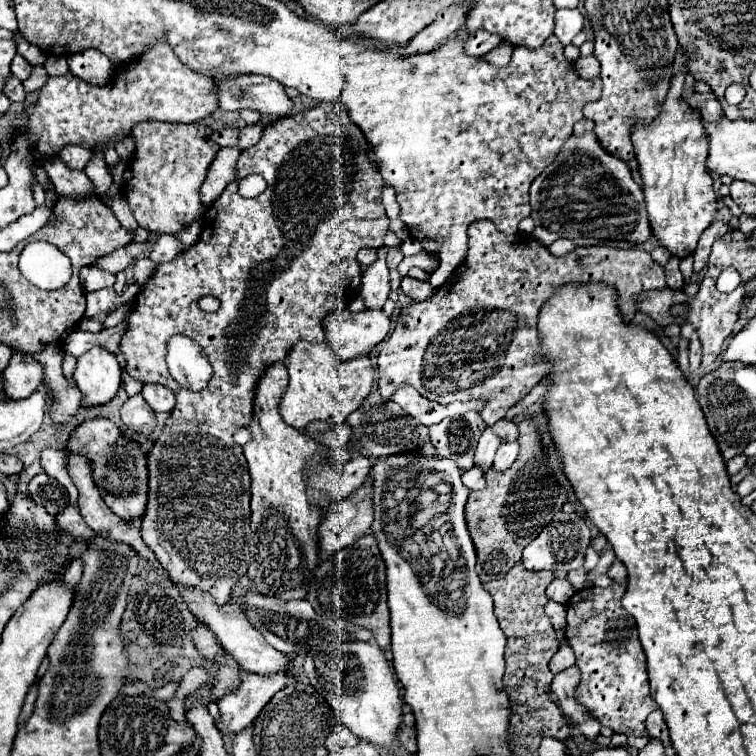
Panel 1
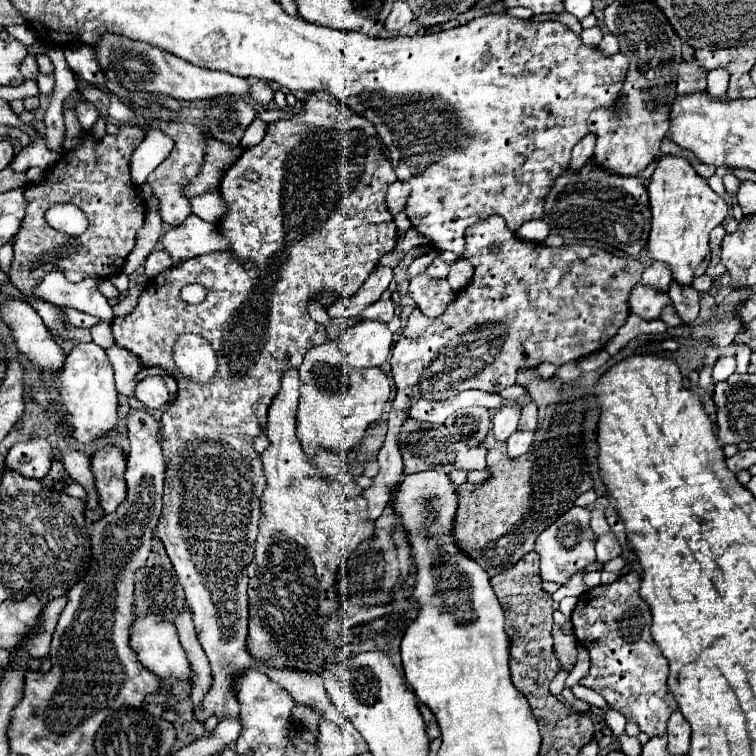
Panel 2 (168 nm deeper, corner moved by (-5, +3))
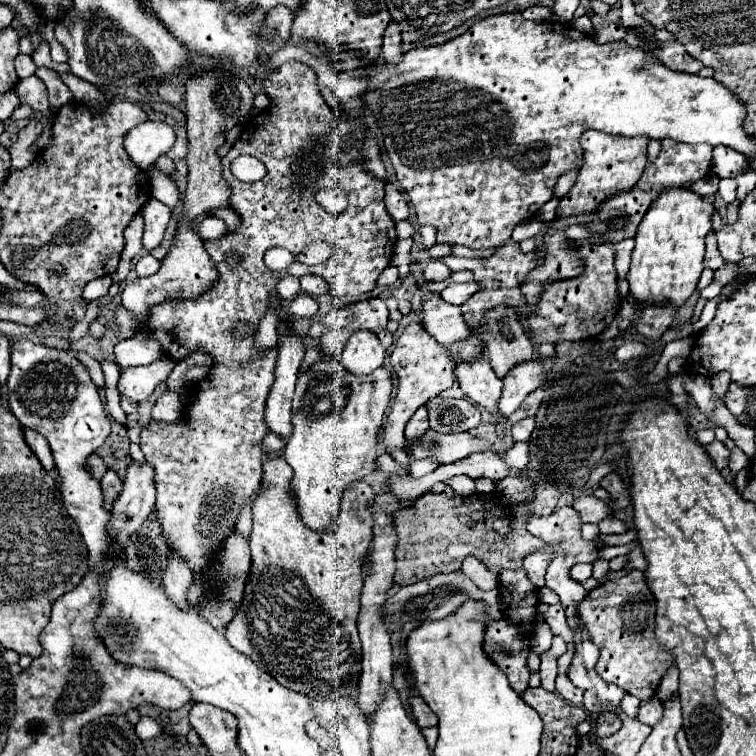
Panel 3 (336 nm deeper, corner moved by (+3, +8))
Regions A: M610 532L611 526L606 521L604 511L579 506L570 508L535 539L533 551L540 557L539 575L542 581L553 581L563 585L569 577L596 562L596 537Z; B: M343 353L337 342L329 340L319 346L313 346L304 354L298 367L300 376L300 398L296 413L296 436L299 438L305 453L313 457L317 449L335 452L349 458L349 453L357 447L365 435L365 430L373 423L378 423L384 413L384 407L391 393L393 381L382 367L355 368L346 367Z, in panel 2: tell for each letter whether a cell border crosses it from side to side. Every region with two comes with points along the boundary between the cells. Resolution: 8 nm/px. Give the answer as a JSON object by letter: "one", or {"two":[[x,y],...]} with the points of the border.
{"A":{"two":[[590,509],[590,529],[596,536]]},"B":"one"}

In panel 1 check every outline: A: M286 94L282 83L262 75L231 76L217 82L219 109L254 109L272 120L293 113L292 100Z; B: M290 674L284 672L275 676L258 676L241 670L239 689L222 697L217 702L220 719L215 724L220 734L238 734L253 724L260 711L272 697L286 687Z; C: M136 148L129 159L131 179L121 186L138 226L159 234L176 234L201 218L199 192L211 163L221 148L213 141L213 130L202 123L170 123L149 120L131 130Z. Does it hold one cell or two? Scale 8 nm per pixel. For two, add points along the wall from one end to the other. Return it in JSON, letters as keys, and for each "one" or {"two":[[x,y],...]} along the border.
{"A":"one","B":"one","C":"one"}

